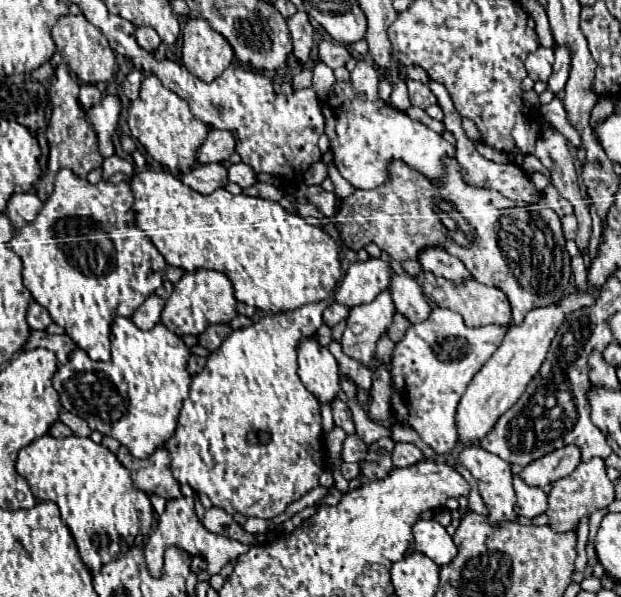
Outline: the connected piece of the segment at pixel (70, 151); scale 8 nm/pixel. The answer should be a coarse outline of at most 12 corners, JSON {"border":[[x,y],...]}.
{"border":[[62,62],[50,86],[48,168],[42,202],[58,170],[78,178],[102,166],[96,132],[78,104],[78,80]]}

